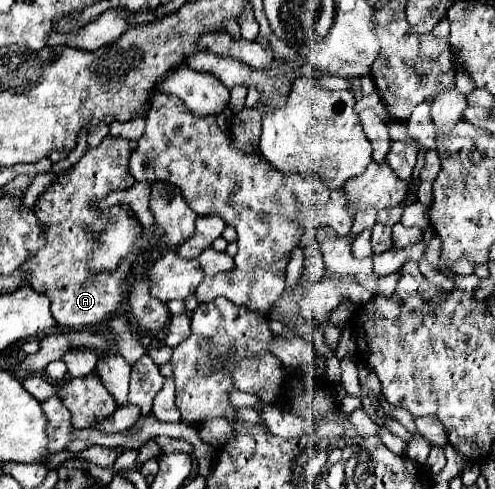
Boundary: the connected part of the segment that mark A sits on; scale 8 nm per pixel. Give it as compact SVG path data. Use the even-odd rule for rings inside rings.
M104 139L98 147L90 149L72 169L58 175L58 181L34 205L34 213L46 229L46 245L30 257L22 269L30 271L30 281L40 293L48 293L52 301L52 315L64 327L88 327L106 321L124 299L126 275L132 257L114 273L94 275L88 269L88 257L94 247L96 231L102 221L96 219L96 203L116 189L128 189L136 179L128 171L130 147L126 139Z

